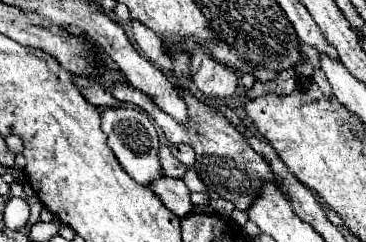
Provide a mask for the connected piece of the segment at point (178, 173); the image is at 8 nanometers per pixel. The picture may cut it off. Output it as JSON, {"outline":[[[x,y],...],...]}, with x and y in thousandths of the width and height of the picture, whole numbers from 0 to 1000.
{"outline":[[[454,599],[437,607],[437,665],[443,665],[443,690],[448,690],[448,723],[459,723],[459,731],[497,740],[503,715],[514,707],[508,682],[497,682],[481,649],[470,649],[470,632],[464,632],[464,616]]]}

